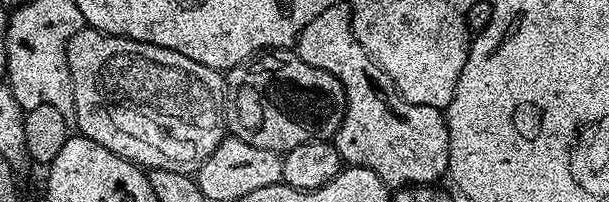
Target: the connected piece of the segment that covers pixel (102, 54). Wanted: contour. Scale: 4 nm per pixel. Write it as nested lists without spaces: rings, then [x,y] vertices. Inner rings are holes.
[[[86,27],[67,43],[67,67],[75,87],[75,125],[81,128],[78,129],[80,136],[107,147],[107,151],[115,151],[135,165],[162,165],[193,171],[227,136],[222,70],[203,67],[203,63],[195,63],[195,59],[179,55],[179,51]]]

